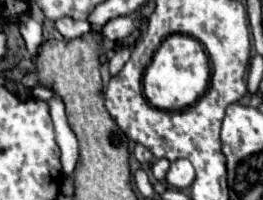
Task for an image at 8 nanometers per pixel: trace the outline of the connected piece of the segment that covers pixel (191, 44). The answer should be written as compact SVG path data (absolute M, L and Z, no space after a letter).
M180 36L180 40L164 40L160 50L156 50L144 74L144 94L156 108L180 110L194 104L208 88L208 82L210 62L202 44L190 36Z

